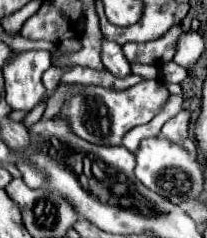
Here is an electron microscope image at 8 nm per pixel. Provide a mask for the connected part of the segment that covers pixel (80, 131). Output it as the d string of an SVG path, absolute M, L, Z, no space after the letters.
M145 80L119 92L101 86L83 86L79 94L65 102L59 114L69 120L71 130L83 140L101 146L119 146L123 134L139 124L147 124L167 102L167 96L169 92L159 80Z

